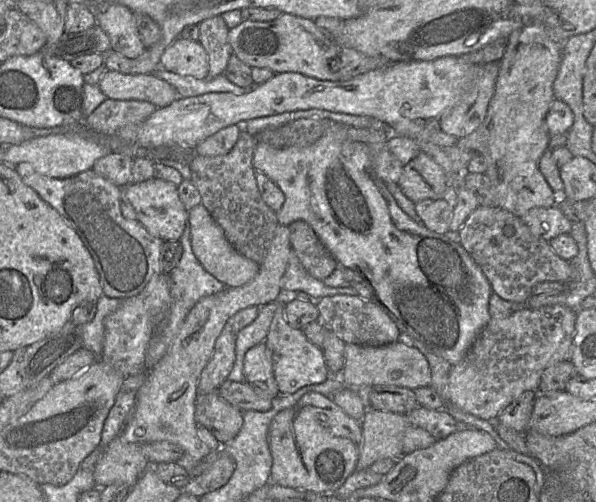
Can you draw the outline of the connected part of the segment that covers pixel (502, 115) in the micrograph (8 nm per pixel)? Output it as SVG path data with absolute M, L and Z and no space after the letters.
M532 22L514 31L507 38L505 52L499 61L494 94L484 121L477 130L457 142L459 148L470 150L474 154L479 153L485 158L487 164L485 175L494 190L495 206L519 218L533 208L550 208L558 199L539 170L539 160L547 149L550 139L545 118L554 100L553 84L563 57L561 44L556 42L547 28L538 22Z

